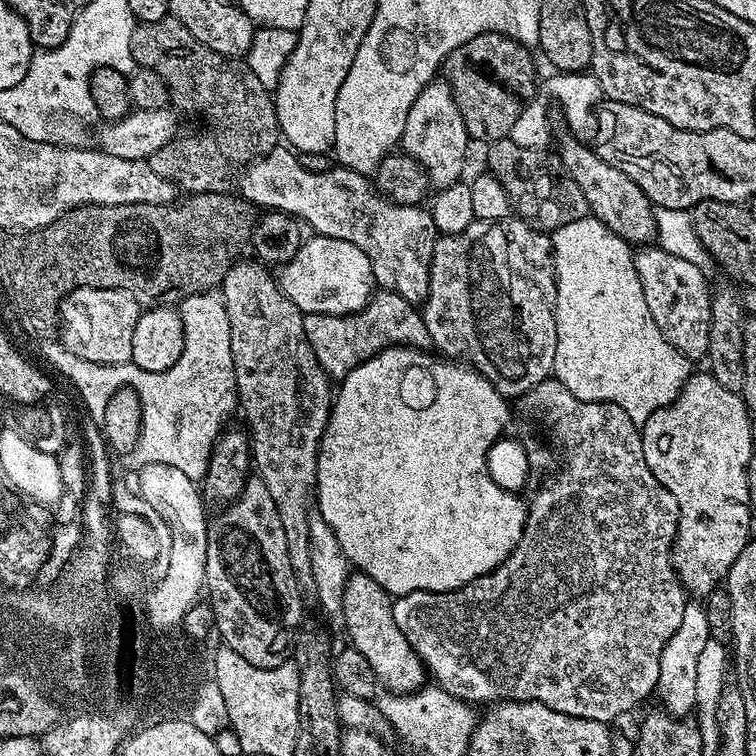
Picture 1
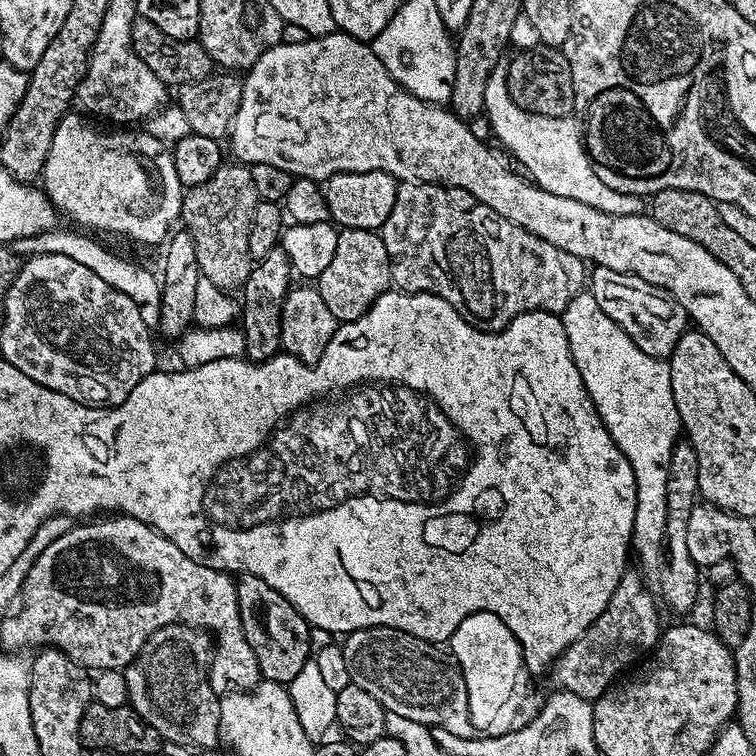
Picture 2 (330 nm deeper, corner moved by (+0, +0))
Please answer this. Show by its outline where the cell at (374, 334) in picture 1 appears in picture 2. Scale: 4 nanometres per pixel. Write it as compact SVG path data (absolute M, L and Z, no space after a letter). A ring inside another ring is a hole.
M344 228L338 236L334 258L318 277L322 302L334 314L337 322L357 320L383 292L393 287L390 258L379 231Z

